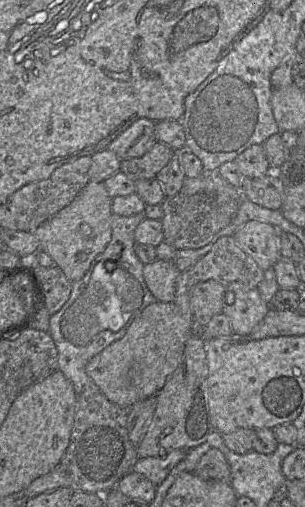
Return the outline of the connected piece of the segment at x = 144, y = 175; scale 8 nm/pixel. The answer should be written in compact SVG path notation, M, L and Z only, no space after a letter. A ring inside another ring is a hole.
M156 141L144 155L121 160L120 170L135 182L152 179L168 164L174 153L170 146Z

